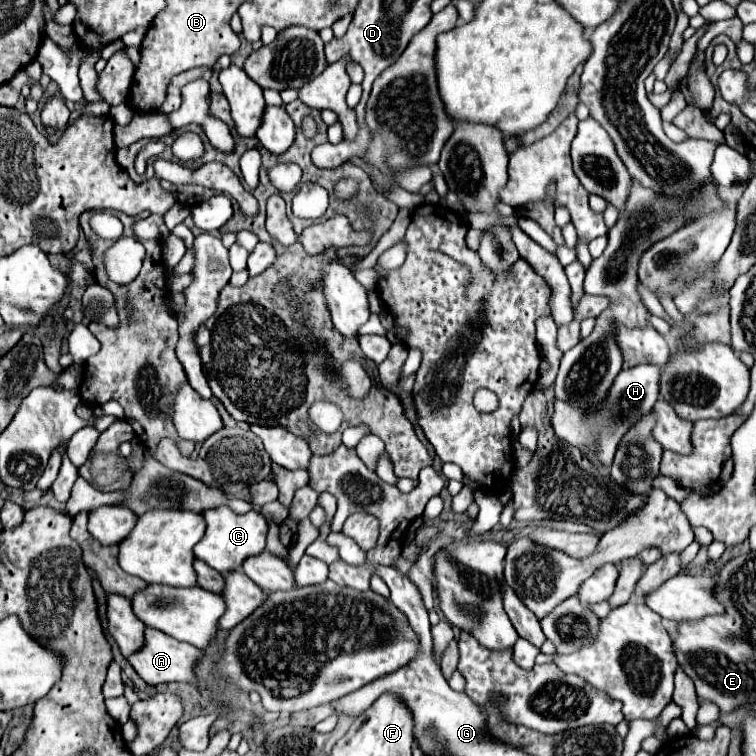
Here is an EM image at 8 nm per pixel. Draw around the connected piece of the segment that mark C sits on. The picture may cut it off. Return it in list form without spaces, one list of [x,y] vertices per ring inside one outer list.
[[[219,506],[213,510],[203,512],[207,522],[207,532],[203,540],[195,546],[195,556],[215,568],[221,574],[239,570],[243,560],[249,556],[257,556],[265,550],[265,536],[267,536],[267,522],[261,514],[255,510],[249,510],[247,514],[235,514],[229,506]]]

